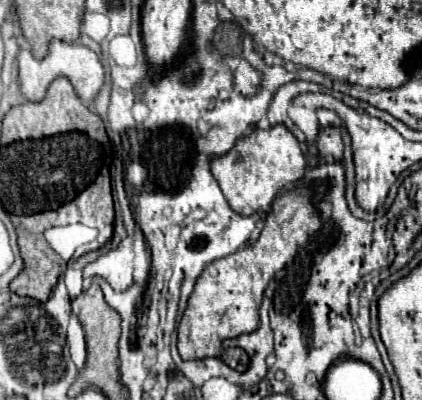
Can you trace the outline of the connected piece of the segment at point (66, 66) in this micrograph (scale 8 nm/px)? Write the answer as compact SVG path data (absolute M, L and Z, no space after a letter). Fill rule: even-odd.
M52 40L50 42L50 50L48 56L42 60L36 60L32 56L32 52L28 50L20 50L18 54L18 84L22 94L28 98L25 102L40 102L46 94L46 88L50 88L50 82L56 80L58 76L66 76L70 78L72 86L76 88L76 94L80 96L82 102L90 102L98 96L102 84L104 84L104 68L96 56L96 52L92 52L88 46L74 42L74 44L66 44L60 40Z

